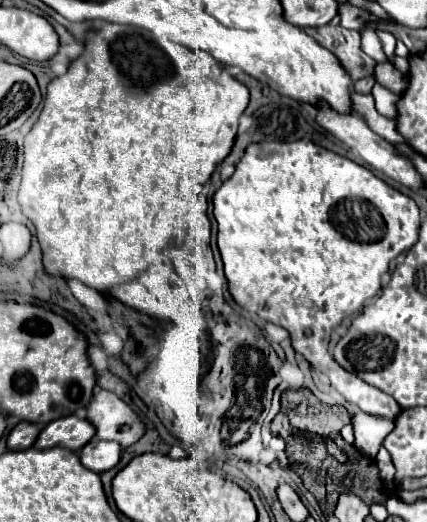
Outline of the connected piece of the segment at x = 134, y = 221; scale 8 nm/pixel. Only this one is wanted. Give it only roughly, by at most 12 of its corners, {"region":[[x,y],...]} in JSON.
{"region":[[104,24],[18,190],[50,276],[178,312],[248,88]]}

